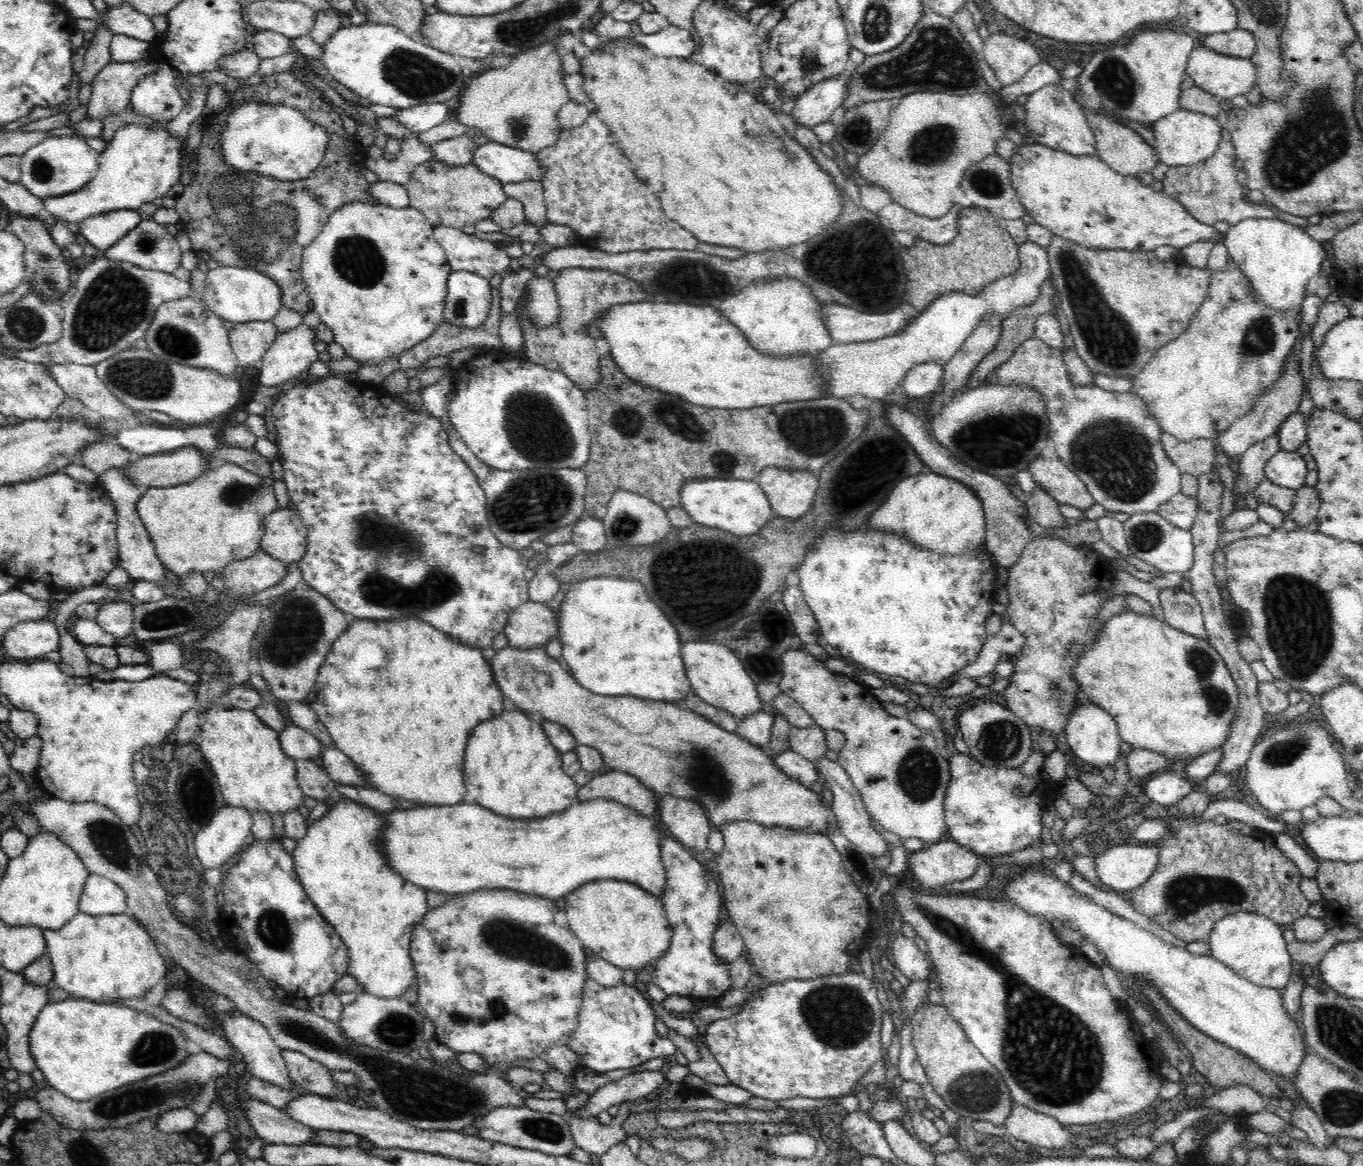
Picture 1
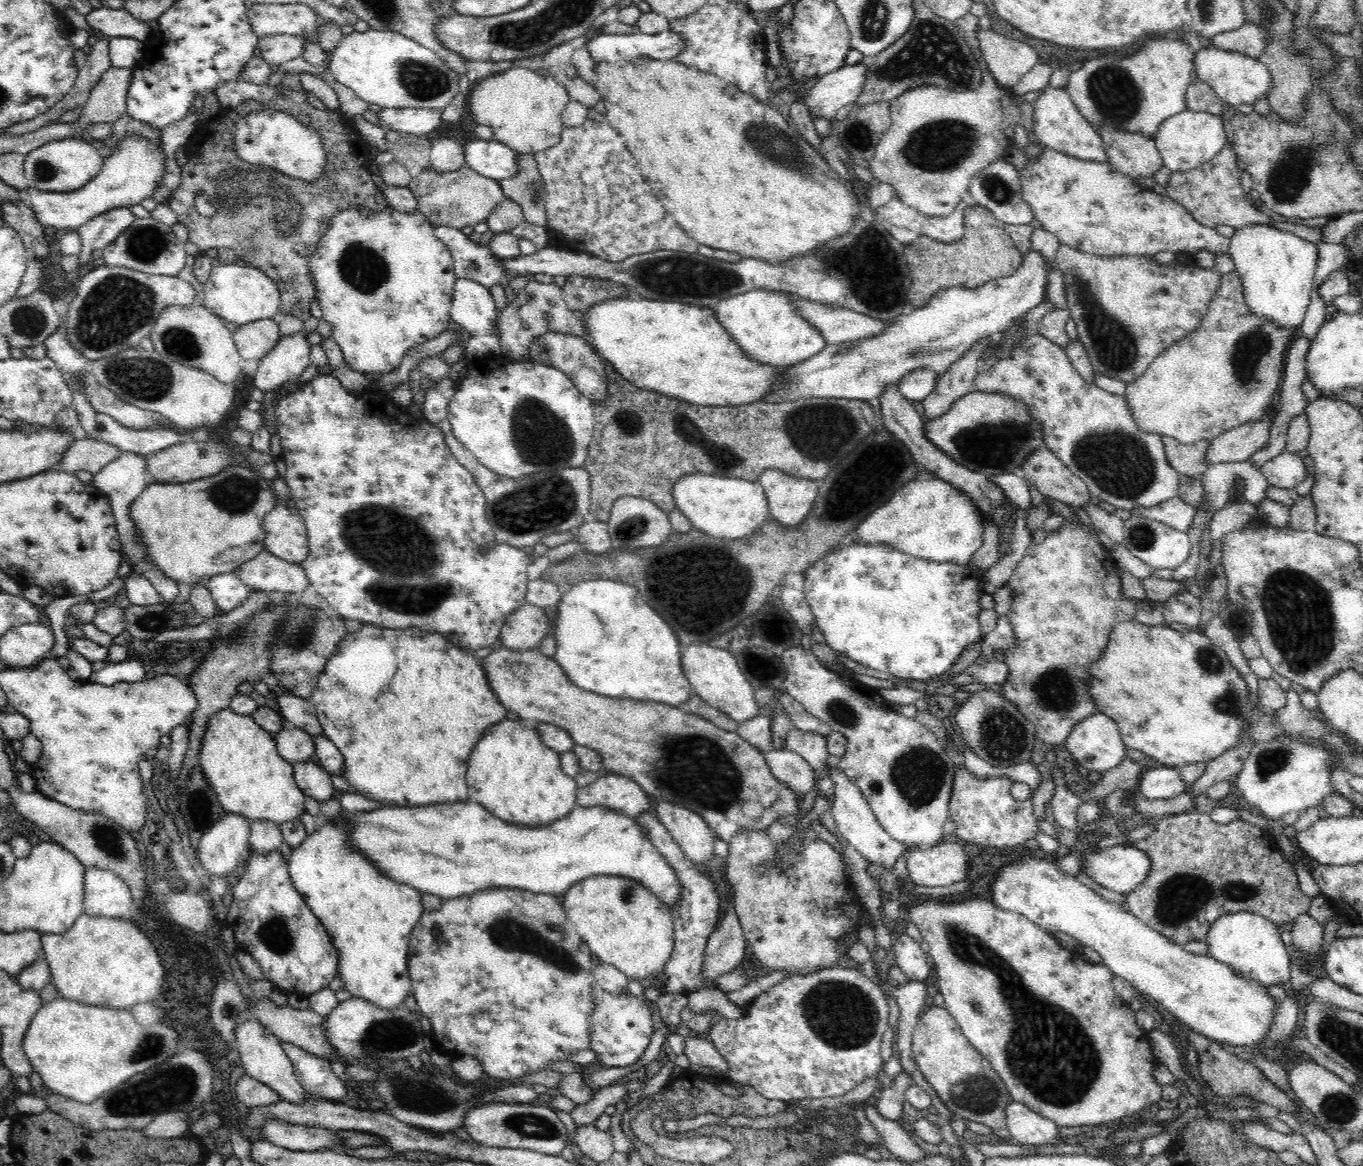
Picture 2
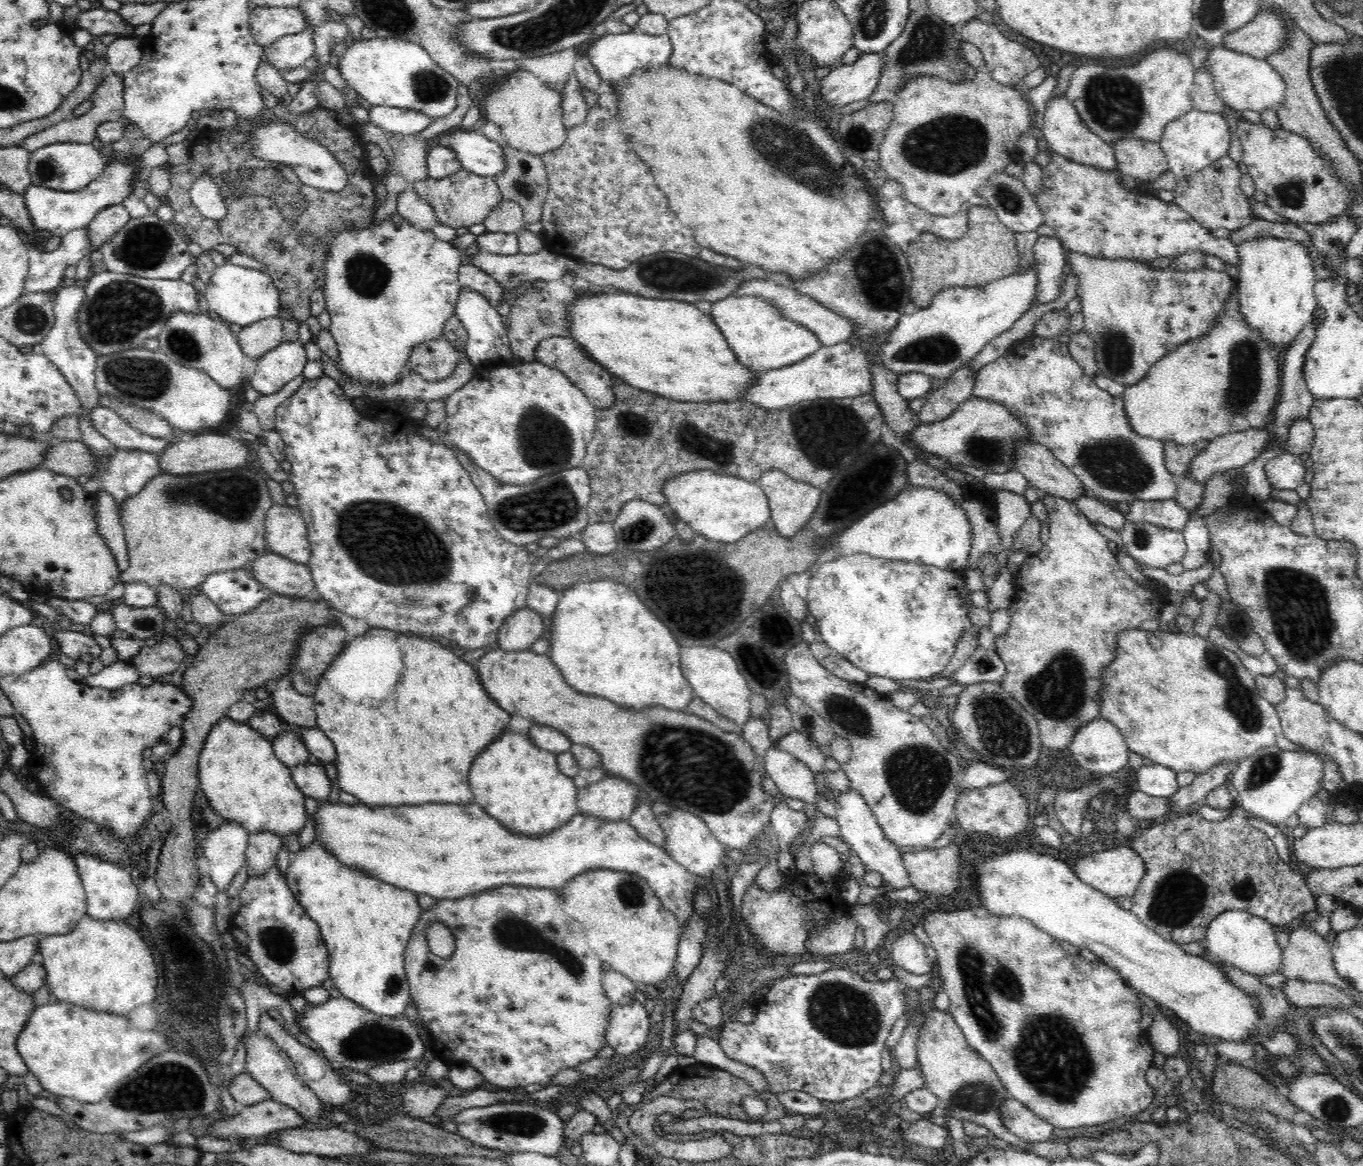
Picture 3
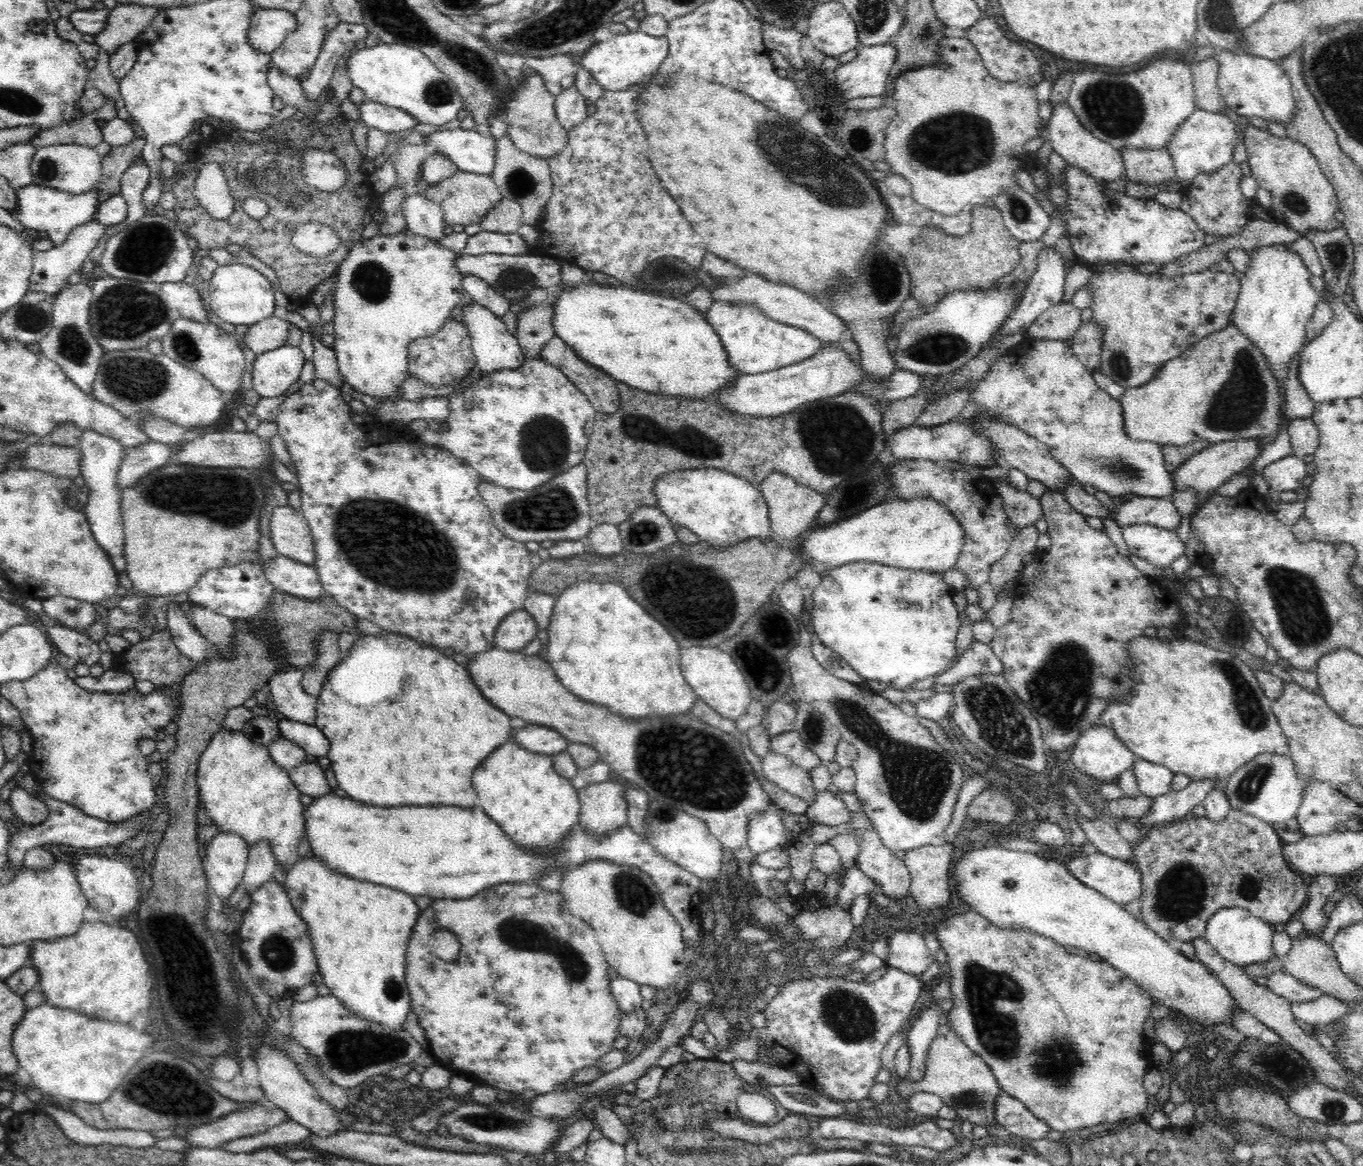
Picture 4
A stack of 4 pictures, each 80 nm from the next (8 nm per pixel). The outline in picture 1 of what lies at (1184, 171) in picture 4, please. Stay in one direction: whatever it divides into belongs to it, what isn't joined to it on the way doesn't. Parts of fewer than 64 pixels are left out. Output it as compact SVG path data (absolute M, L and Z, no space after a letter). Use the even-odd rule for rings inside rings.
M1176 110L1152 124L1155 136L1155 150L1160 162L1169 167L1190 166L1208 160L1218 150L1222 140L1222 130L1216 118L1192 112L1190 110Z

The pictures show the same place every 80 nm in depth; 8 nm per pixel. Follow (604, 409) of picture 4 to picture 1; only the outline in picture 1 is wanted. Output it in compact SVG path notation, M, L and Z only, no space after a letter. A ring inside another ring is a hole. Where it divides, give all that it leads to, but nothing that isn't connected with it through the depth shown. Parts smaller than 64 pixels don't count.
M599 268L560 270L557 279L554 280L554 289L560 305L560 320L552 326L539 326L525 316L523 306L527 299L526 288L516 305L516 309L520 311L520 325L524 333L524 350L532 362L564 373L583 391L592 390L600 384L599 359L602 356L596 353L595 339L585 332L585 328L592 323L597 324L597 320L611 306L652 301L654 298L642 290L635 280L623 274Z

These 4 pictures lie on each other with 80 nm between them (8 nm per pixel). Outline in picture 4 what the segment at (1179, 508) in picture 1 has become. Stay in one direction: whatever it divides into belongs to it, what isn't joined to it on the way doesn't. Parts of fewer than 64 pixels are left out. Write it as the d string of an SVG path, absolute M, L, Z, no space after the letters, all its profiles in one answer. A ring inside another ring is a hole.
M1135 496L1125 500L1109 514L1121 528L1134 524L1146 524L1172 531L1178 528L1182 517L1175 509L1172 498L1146 496Z

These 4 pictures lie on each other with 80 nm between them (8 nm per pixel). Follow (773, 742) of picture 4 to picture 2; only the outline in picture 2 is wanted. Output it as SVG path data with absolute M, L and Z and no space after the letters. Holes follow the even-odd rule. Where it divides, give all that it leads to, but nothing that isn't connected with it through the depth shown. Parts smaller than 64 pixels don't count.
M794 728L785 738L784 748L799 754L820 774L826 769L826 758L829 756L827 737Z

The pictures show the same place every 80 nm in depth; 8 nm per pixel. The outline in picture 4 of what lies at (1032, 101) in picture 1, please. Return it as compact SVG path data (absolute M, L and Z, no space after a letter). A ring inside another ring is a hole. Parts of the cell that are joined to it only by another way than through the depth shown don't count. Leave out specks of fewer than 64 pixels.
M1067 102L1053 104L1053 113L1047 120L1045 128L1049 130L1049 140L1053 150L1058 152L1070 166L1079 168L1082 172L1093 176L1098 182L1116 182L1124 178L1126 167L1124 167L1124 159L1120 151L1086 130Z

